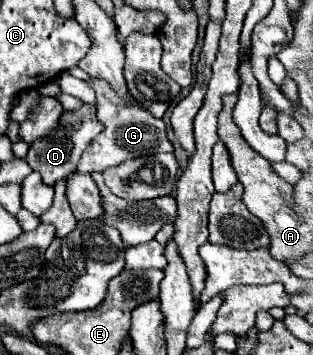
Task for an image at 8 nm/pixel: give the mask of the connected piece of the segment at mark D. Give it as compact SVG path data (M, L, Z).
M84 104L84 106L80 106L74 112L64 110L62 116L60 116L58 126L52 128L50 134L46 134L44 138L38 138L34 144L30 144L26 162L32 166L32 170L36 170L36 172L42 174L44 182L54 184L56 180L66 178L66 176L70 176L76 170L82 152L96 138L96 134L100 134L102 130L104 130L104 126L96 118L96 106Z

